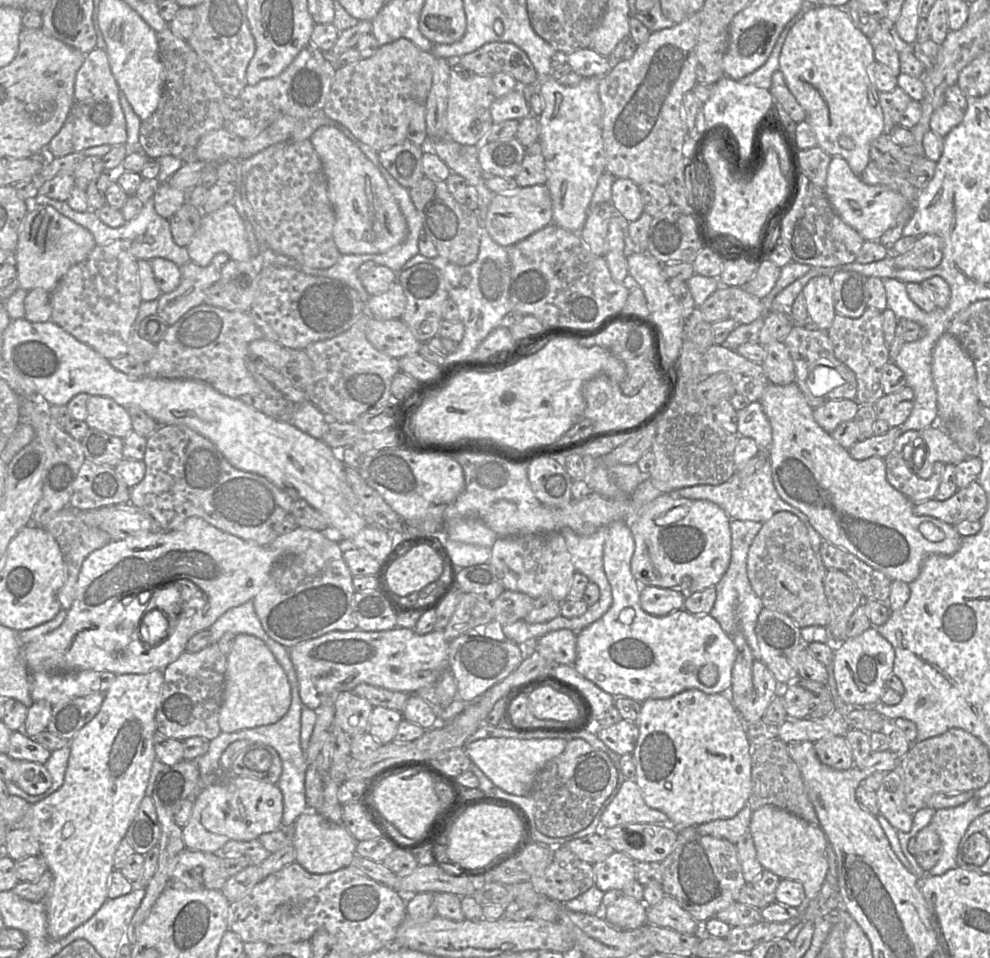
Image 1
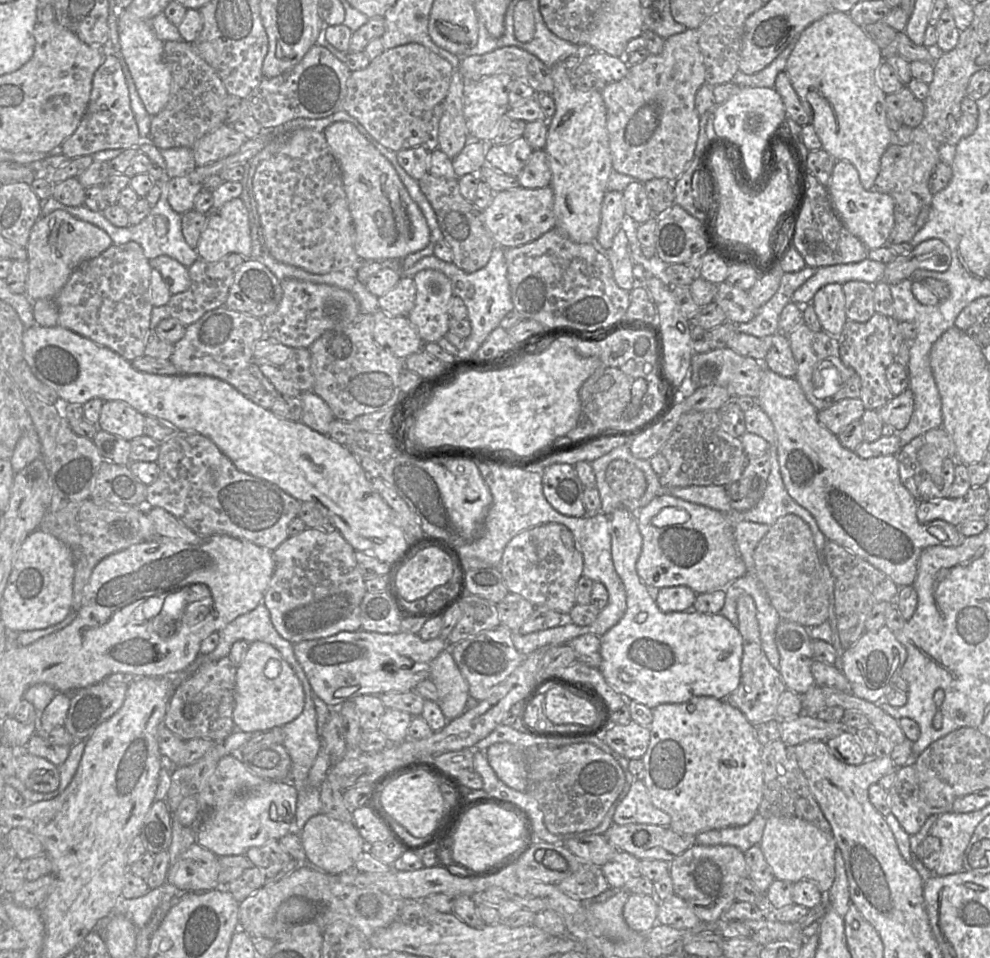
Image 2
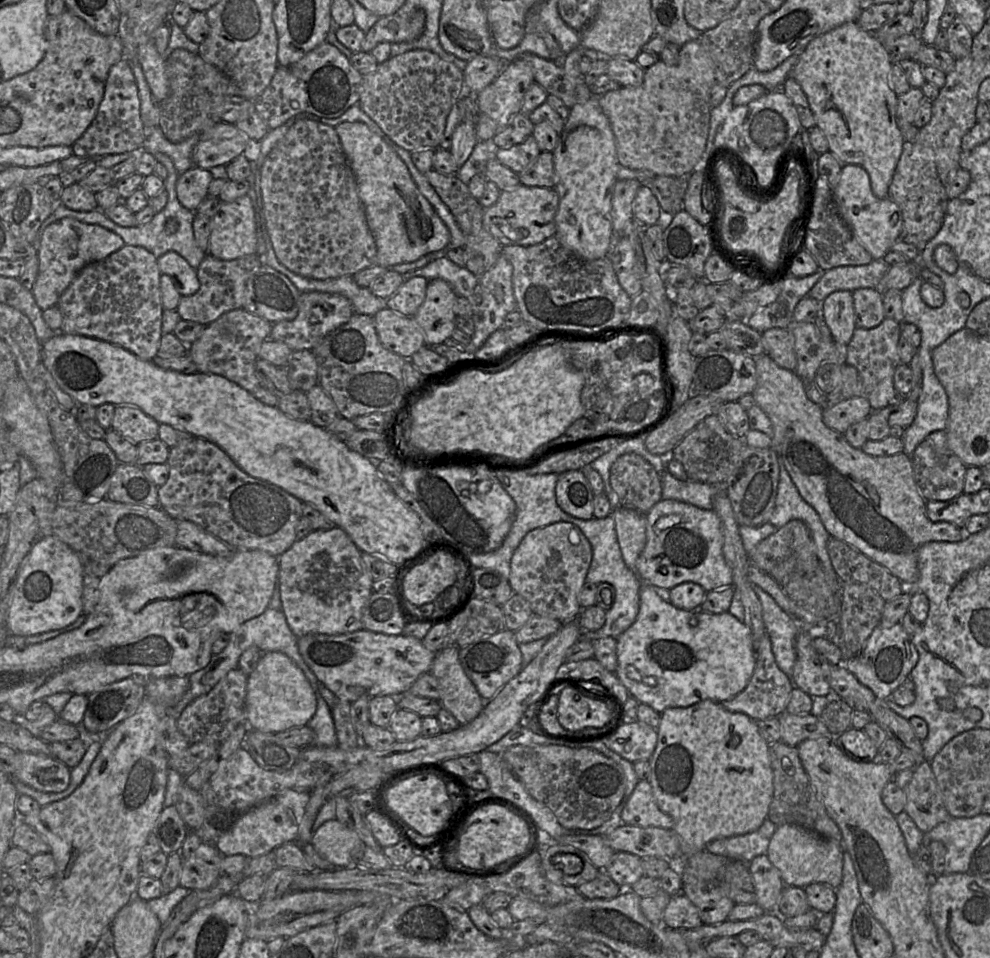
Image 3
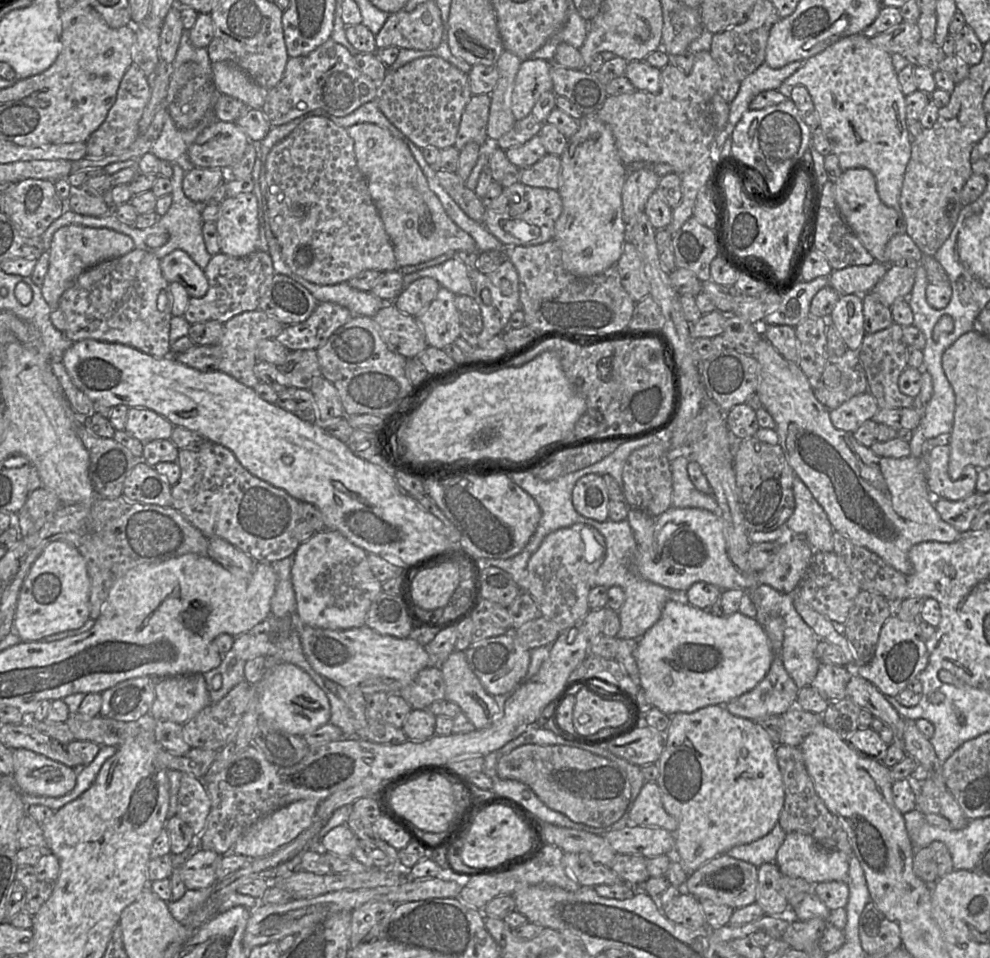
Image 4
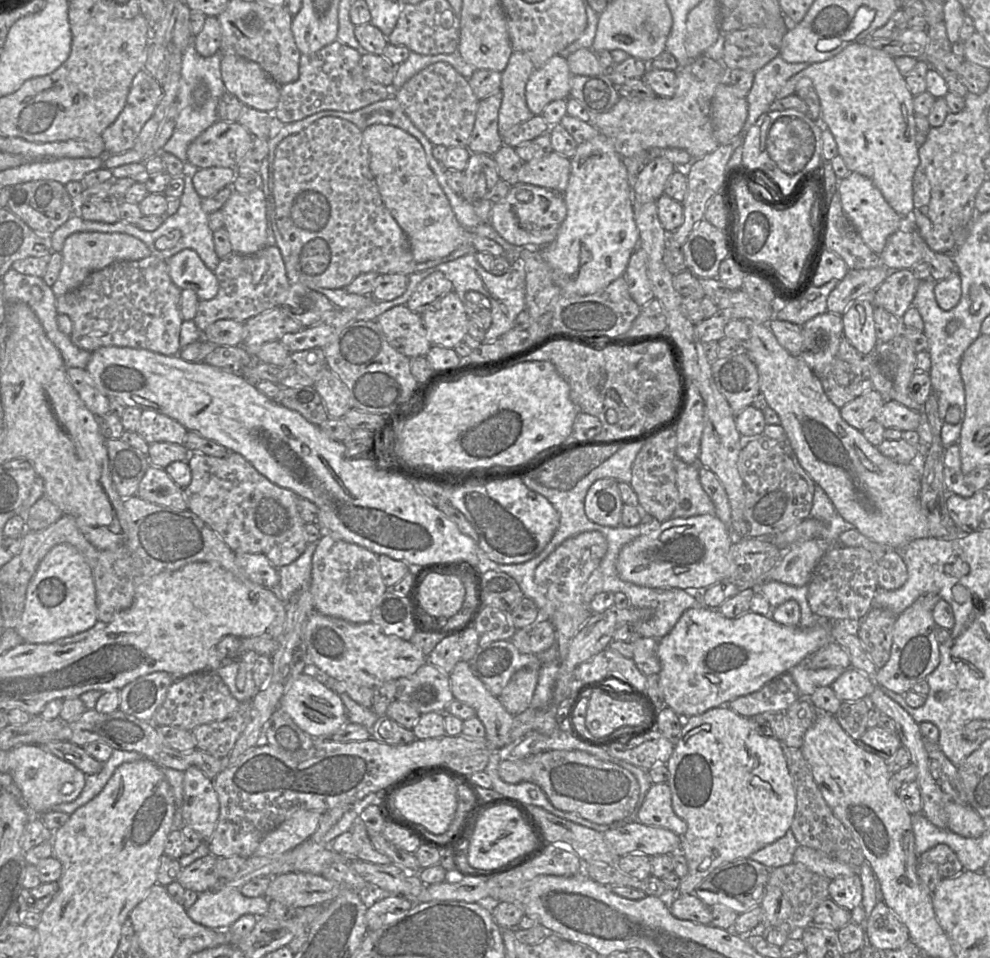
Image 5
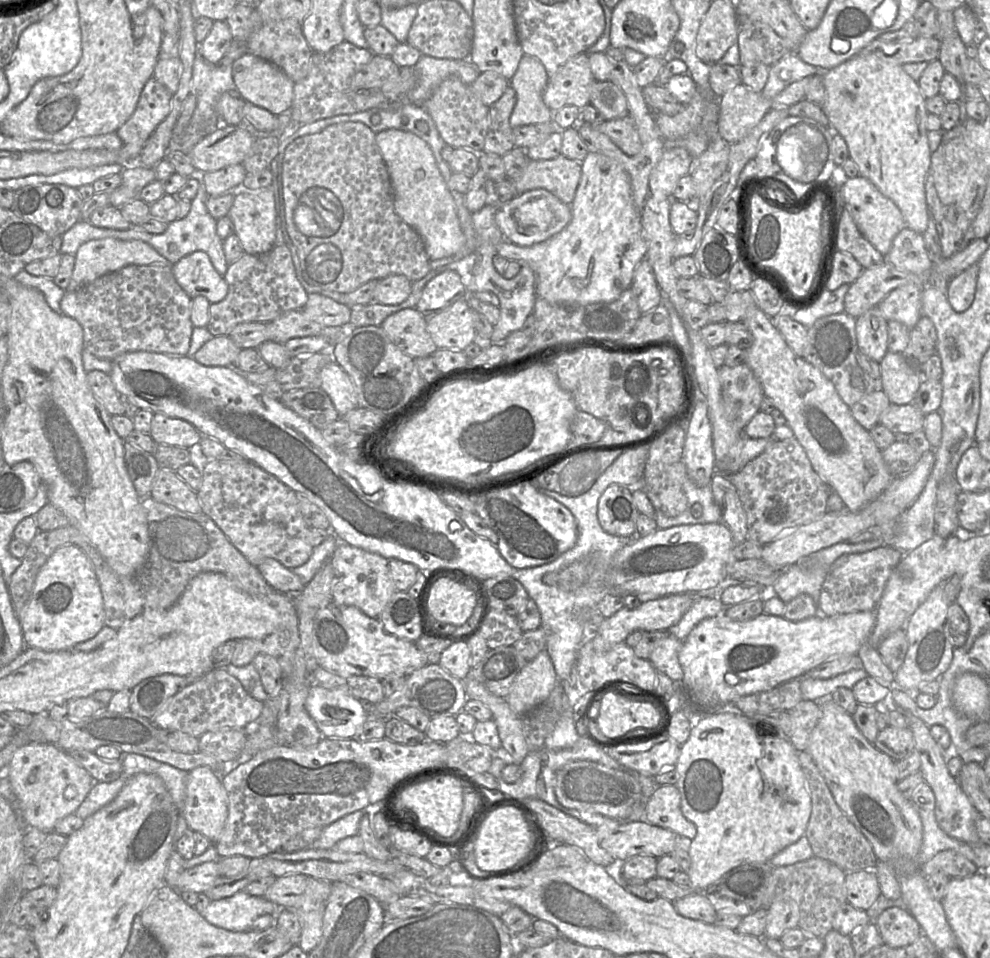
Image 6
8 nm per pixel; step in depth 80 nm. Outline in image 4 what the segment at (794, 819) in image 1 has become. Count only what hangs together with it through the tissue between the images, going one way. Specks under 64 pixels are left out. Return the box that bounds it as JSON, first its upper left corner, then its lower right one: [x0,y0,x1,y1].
[775,832,849,884]

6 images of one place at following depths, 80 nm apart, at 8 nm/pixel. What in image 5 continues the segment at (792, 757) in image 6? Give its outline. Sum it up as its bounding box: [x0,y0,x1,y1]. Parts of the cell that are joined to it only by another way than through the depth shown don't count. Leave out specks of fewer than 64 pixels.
[666,706,796,899]

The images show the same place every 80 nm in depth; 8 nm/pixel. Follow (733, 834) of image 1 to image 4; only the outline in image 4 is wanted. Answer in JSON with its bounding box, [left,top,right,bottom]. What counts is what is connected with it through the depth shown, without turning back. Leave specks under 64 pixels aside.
[726,824,787,867]

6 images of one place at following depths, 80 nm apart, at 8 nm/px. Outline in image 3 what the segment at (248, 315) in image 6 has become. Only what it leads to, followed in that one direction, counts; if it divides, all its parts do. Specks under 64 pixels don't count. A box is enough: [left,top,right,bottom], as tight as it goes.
[175,254,264,325]

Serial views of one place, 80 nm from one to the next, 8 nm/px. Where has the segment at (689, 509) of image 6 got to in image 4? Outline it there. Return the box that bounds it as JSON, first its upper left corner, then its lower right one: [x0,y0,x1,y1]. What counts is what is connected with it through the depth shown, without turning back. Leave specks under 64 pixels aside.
[667,448,720,516]

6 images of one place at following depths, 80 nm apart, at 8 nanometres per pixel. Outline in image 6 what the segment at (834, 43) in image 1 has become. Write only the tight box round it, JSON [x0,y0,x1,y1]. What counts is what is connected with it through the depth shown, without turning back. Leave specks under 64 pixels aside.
[821,53,932,235]

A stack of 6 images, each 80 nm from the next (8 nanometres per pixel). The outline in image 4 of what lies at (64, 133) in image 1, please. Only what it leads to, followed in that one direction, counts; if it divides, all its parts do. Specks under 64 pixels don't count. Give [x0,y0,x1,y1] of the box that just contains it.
[87,63,152,156]

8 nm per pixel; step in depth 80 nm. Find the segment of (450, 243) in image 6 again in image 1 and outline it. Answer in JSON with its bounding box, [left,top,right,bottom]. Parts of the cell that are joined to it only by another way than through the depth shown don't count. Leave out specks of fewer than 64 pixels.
[309,126,408,254]

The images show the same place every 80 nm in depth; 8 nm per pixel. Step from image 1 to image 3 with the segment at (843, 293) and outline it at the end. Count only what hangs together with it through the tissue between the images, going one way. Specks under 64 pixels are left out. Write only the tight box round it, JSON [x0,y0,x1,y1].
[852,288,886,329]

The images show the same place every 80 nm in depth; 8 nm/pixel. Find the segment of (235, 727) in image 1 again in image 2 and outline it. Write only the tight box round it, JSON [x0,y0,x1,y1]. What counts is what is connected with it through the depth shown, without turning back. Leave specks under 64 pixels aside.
[233,641,304,732]

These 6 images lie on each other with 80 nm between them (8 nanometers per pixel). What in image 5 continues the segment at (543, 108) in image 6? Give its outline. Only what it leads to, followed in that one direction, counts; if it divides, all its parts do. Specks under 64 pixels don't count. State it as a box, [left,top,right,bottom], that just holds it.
[498,51,535,135]

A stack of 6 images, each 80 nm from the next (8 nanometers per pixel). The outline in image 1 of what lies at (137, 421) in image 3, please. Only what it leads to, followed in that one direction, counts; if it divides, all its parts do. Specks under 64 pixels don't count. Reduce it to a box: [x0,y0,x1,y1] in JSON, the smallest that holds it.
[85,396,133,439]

